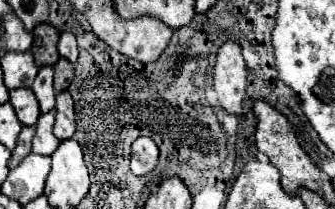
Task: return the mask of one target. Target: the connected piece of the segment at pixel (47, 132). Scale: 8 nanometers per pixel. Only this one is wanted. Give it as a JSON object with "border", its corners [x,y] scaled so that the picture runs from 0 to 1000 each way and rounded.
{"border":[[[164,522],[146,541],[122,541],[116,579],[104,598],[110,636],[99,656],[99,722],[116,742],[152,742],[176,703],[176,665],[158,646],[158,579],[164,579]]]}

